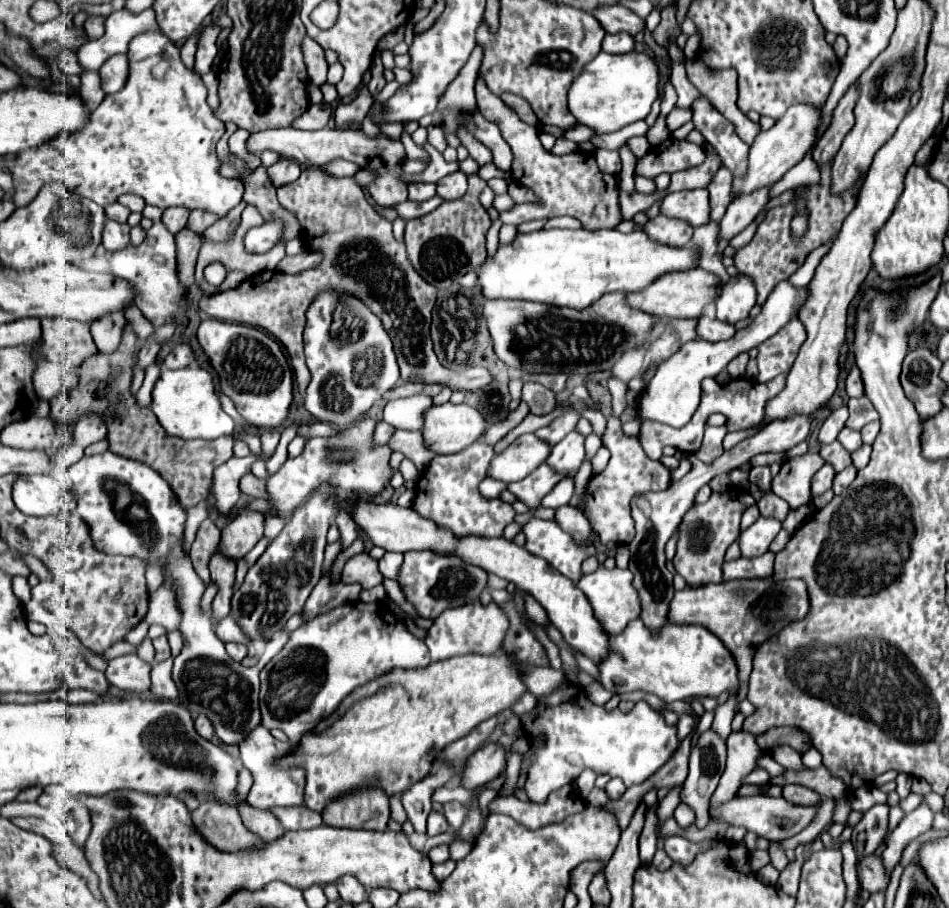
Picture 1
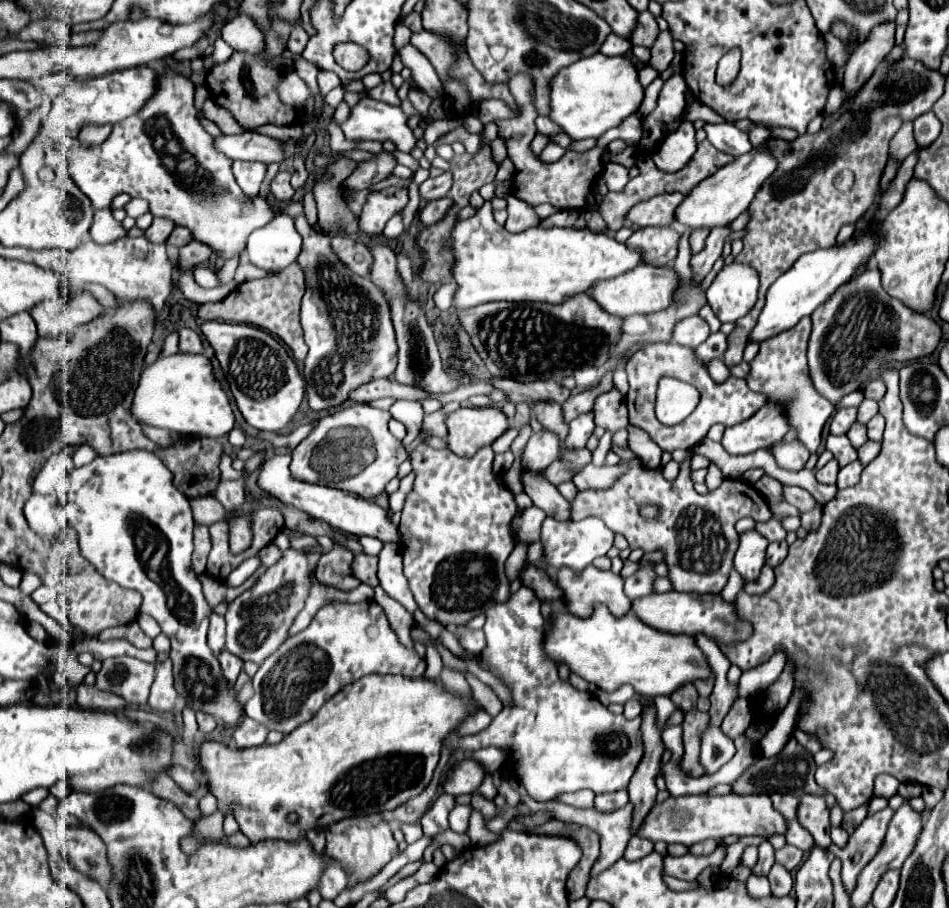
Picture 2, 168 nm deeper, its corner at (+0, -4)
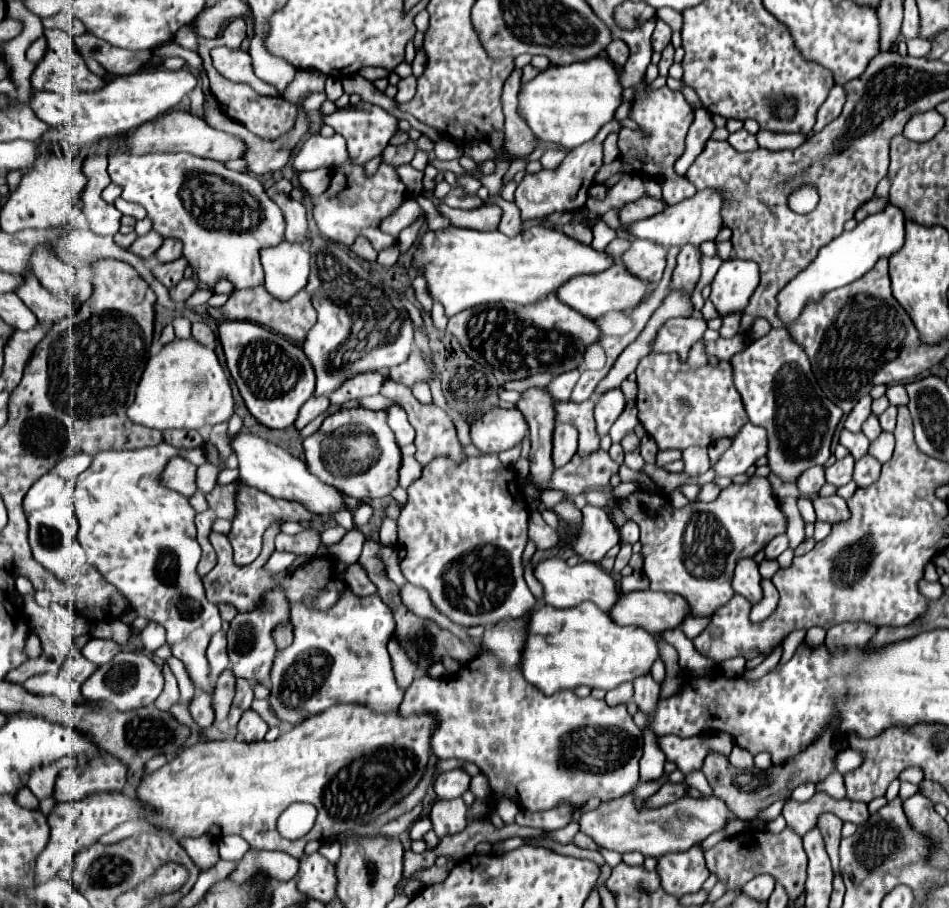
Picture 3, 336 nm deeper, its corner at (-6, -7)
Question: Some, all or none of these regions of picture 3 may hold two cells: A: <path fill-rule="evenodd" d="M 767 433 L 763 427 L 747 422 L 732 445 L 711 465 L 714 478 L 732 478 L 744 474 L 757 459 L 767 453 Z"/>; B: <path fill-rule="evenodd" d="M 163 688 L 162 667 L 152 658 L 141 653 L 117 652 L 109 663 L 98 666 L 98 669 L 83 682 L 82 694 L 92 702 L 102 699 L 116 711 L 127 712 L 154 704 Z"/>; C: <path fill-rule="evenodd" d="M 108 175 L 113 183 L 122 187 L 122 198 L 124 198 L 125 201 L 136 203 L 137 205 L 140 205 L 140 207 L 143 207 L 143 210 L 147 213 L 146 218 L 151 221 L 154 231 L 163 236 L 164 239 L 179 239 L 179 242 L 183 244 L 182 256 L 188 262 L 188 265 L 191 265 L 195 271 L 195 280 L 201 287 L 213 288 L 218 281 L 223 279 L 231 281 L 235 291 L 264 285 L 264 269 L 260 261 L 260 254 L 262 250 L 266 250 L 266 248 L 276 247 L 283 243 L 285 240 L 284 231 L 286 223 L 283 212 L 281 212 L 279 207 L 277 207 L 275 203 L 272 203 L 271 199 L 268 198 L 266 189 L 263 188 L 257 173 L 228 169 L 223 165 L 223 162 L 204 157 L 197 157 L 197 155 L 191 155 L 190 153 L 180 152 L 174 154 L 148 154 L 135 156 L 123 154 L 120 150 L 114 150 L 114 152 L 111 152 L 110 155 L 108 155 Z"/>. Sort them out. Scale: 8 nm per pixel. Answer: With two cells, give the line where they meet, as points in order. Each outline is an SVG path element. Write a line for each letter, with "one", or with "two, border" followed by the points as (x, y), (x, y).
A: one
B: one
C: one

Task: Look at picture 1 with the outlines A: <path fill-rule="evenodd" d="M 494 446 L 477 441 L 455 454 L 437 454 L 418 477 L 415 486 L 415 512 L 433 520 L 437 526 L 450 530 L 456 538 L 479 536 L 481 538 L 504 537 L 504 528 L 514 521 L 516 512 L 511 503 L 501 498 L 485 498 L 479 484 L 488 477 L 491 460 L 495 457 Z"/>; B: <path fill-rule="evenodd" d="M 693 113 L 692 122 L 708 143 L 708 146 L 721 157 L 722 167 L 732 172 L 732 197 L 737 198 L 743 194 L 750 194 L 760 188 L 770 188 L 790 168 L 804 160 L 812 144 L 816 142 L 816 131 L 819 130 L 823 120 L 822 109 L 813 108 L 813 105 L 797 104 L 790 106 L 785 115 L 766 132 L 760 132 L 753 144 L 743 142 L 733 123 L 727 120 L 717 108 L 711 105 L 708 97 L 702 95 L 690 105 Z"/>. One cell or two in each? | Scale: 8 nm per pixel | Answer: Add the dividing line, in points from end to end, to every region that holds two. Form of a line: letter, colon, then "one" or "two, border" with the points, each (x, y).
A: one
B: two, border (750, 145), (743, 173), (732, 175)

